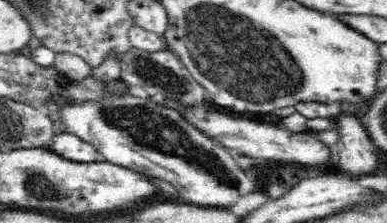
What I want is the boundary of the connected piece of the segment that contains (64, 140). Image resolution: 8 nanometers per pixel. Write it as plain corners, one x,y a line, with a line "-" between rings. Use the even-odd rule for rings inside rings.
62,131
53,135
52,150
74,162
92,162
101,156
92,144
70,131

